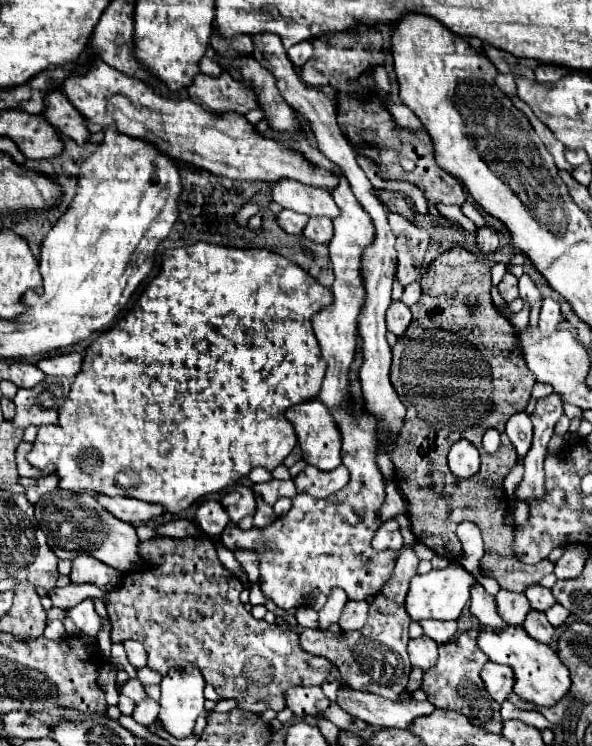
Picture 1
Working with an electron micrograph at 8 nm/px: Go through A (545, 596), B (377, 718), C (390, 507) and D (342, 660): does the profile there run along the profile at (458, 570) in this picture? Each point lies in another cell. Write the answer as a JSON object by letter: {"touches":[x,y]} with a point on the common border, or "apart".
{"A":"apart","B":"apart","C":"apart","D":{"touches":[406,597]}}

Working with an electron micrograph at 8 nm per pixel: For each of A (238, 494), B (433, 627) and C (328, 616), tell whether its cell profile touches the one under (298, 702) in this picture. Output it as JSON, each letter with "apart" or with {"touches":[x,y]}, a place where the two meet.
{"A":"apart","B":"apart","C":"apart"}

